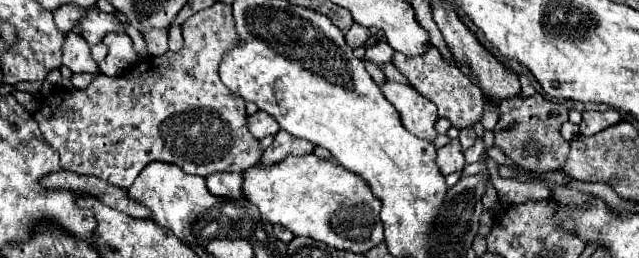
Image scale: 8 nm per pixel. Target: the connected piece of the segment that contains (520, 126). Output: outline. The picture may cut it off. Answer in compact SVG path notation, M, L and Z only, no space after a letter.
M535 93L531 97L505 99L499 105L499 121L495 125L495 145L511 157L525 171L545 175L559 171L569 155L569 143L561 137L561 125L567 121L569 109L565 105L553 103L543 95Z

